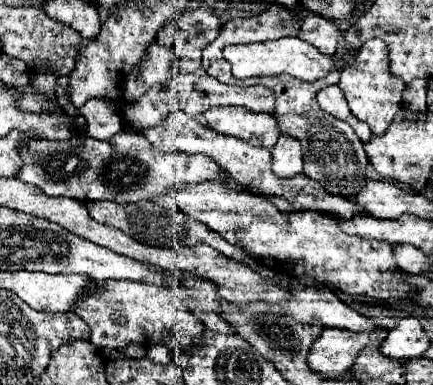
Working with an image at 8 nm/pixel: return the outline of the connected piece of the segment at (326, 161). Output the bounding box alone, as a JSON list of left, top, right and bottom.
[243,72,367,196]

